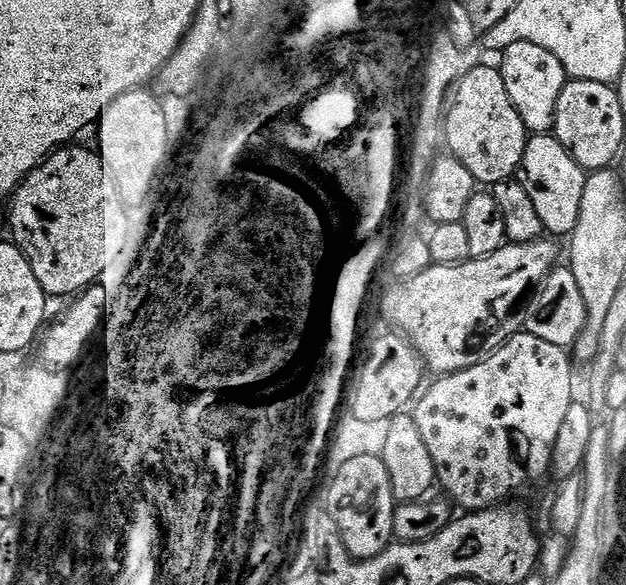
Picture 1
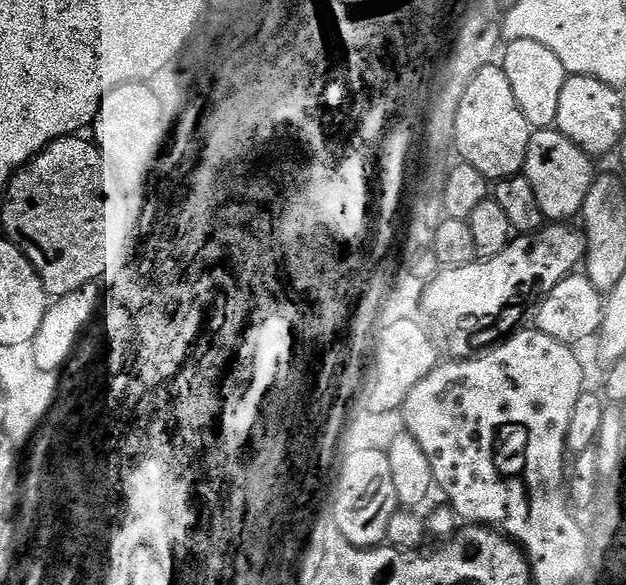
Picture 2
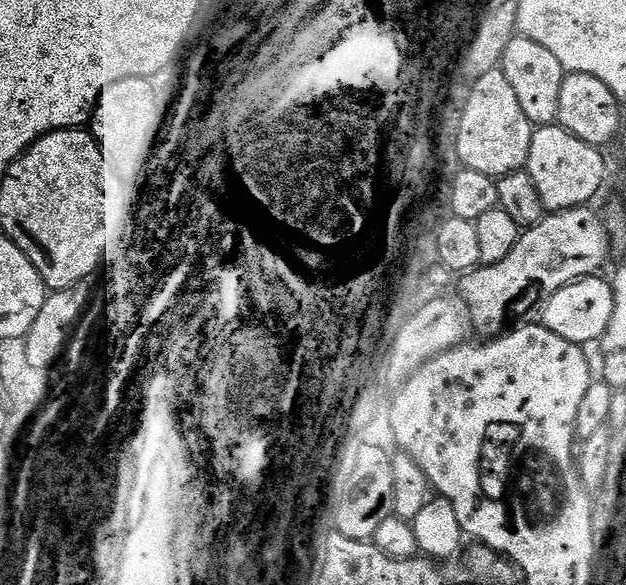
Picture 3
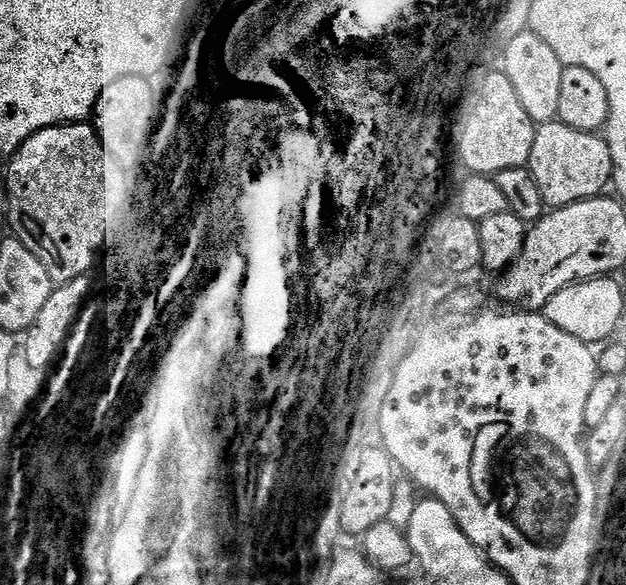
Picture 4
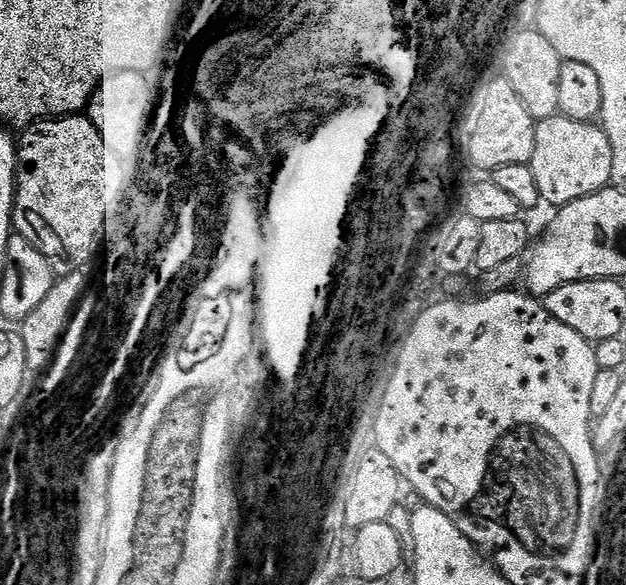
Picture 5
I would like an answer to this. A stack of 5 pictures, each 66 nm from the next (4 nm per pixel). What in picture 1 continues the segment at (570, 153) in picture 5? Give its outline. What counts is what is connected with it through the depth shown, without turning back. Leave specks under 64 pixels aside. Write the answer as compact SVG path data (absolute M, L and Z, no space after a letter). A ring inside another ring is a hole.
M529 135L528 145L522 154L518 179L522 186L526 186L526 195L530 197L538 218L542 218L545 233L556 238L571 237L578 225L582 192L586 188L588 177L589 173L582 166L578 166L578 162L574 162L566 146L562 146L562 142L558 142L555 135Z

